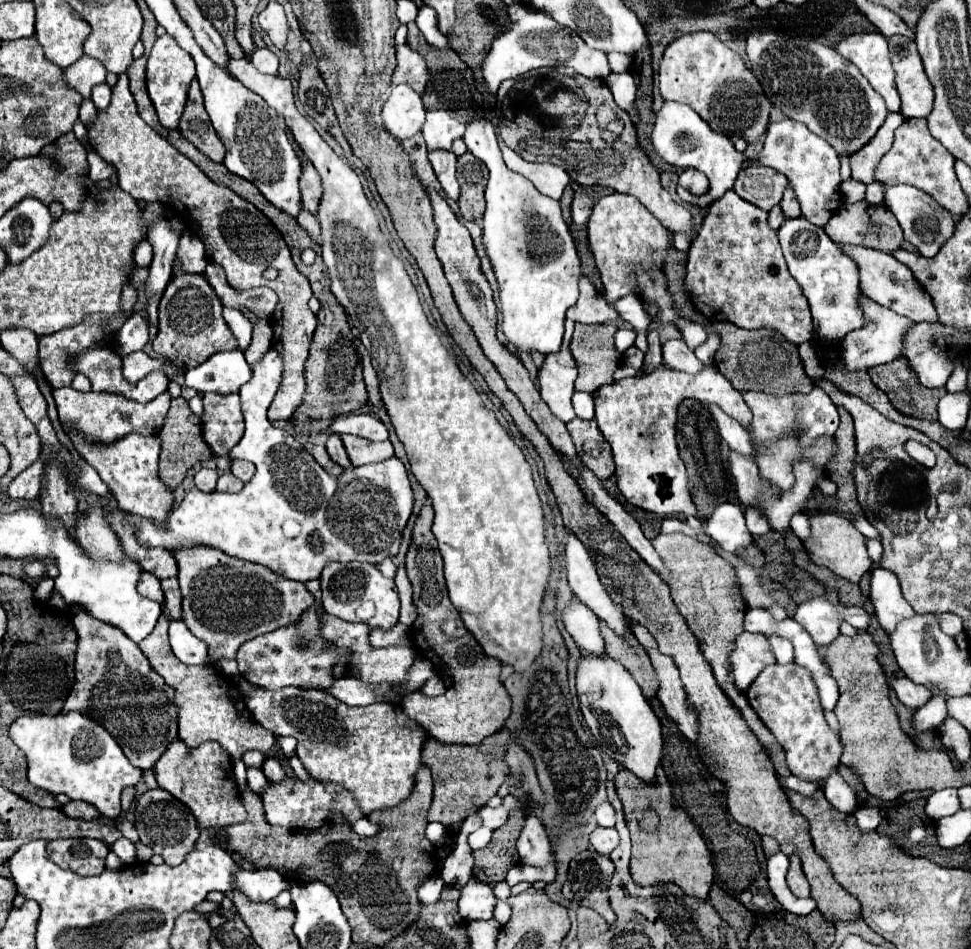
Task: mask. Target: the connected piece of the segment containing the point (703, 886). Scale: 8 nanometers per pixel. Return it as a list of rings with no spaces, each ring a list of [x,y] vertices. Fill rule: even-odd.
[[[657,767],[657,777],[655,785],[653,783],[639,783],[635,791],[617,791],[619,799],[623,801],[623,811],[625,811],[625,821],[631,831],[631,843],[633,843],[633,855],[631,855],[631,877],[637,885],[655,885],[655,883],[675,883],[683,889],[683,893],[707,899],[709,887],[713,883],[713,865],[709,851],[705,847],[703,837],[699,831],[695,831],[695,825],[687,817],[683,809],[679,809],[671,785],[663,773],[663,767]],[[645,807],[651,807],[659,813],[659,825],[653,833],[645,833],[639,823],[641,811]]]

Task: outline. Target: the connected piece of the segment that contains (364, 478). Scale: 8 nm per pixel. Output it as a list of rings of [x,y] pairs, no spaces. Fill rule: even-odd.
[[[267,351],[267,355],[253,365],[253,375],[239,391],[241,407],[245,417],[245,433],[241,441],[231,449],[233,459],[251,461],[257,471],[249,483],[241,489],[241,493],[227,495],[227,493],[205,493],[197,487],[191,489],[179,507],[169,511],[165,525],[155,525],[153,519],[141,515],[125,517],[127,525],[137,529],[137,541],[145,547],[165,547],[169,551],[175,549],[191,549],[197,545],[219,549],[231,557],[247,559],[259,565],[269,567],[273,573],[281,577],[289,577],[293,581],[311,581],[319,579],[323,567],[331,561],[367,561],[367,563],[381,563],[385,557],[393,557],[399,549],[403,527],[413,509],[413,491],[407,479],[407,469],[397,457],[389,457],[379,463],[369,463],[361,467],[353,467],[343,471],[339,477],[331,477],[307,451],[305,447],[289,435],[285,429],[273,427],[267,419],[267,407],[275,389],[281,381],[281,357]]]

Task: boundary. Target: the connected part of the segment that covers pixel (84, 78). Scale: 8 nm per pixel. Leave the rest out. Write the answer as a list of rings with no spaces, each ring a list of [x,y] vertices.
[[[83,55],[79,61],[75,61],[75,65],[63,69],[65,83],[77,93],[81,93],[83,99],[91,99],[93,87],[105,83],[105,75],[107,75],[105,67],[89,55]]]

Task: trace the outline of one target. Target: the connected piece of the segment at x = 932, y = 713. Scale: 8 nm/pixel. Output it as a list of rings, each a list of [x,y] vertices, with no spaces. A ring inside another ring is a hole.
[[[937,693],[921,709],[915,711],[915,715],[913,715],[913,727],[917,731],[931,731],[931,729],[937,729],[945,717],[947,717],[945,695]]]

